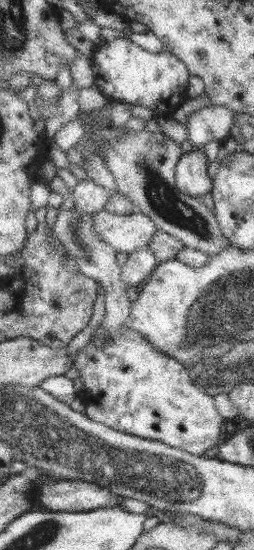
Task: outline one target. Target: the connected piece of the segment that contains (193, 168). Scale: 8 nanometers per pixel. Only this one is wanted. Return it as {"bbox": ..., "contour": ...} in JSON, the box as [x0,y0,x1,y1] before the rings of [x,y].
{"bbox":[176,147,214,199],"contour":[[[193,147],[191,151],[185,152],[176,167],[178,188],[200,199],[208,192],[212,193],[214,179],[210,178],[208,164],[208,156],[204,153],[204,149]]]}

